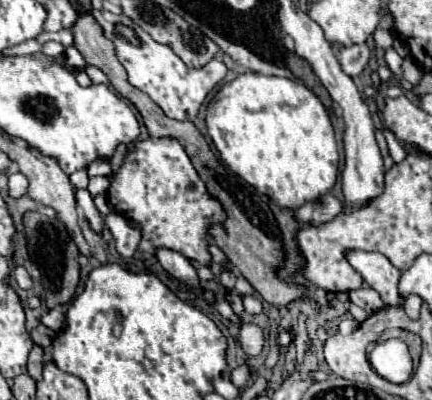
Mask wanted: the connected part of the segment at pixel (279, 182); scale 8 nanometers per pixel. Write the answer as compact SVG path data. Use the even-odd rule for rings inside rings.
M255 72L239 74L235 80L223 84L221 90L213 96L207 106L205 122L223 162L247 184L257 188L261 194L267 194L281 208L297 210L305 202L317 200L319 196L331 192L337 180L339 150L329 112L321 100L299 80L263 76Z

